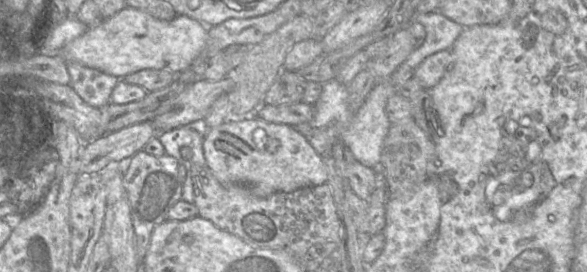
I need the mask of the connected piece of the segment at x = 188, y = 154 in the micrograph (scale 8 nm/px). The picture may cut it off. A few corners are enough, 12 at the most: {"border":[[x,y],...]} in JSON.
{"border":[[201,119],[155,136],[186,168],[181,199],[195,200],[191,167],[207,166]]}

